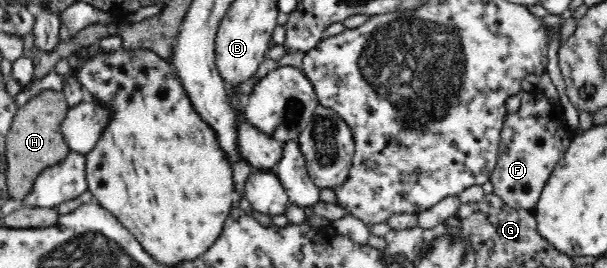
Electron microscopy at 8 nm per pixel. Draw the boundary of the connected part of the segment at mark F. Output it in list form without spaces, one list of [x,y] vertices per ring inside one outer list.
[[[534,89],[532,92],[520,93],[521,105],[518,111],[506,116],[499,143],[496,170],[492,173],[490,181],[493,183],[493,192],[502,198],[506,205],[514,209],[533,210],[538,203],[541,191],[548,178],[554,172],[556,165],[567,152],[572,141],[572,130],[562,123],[562,110],[560,105],[551,105],[544,94]]]

